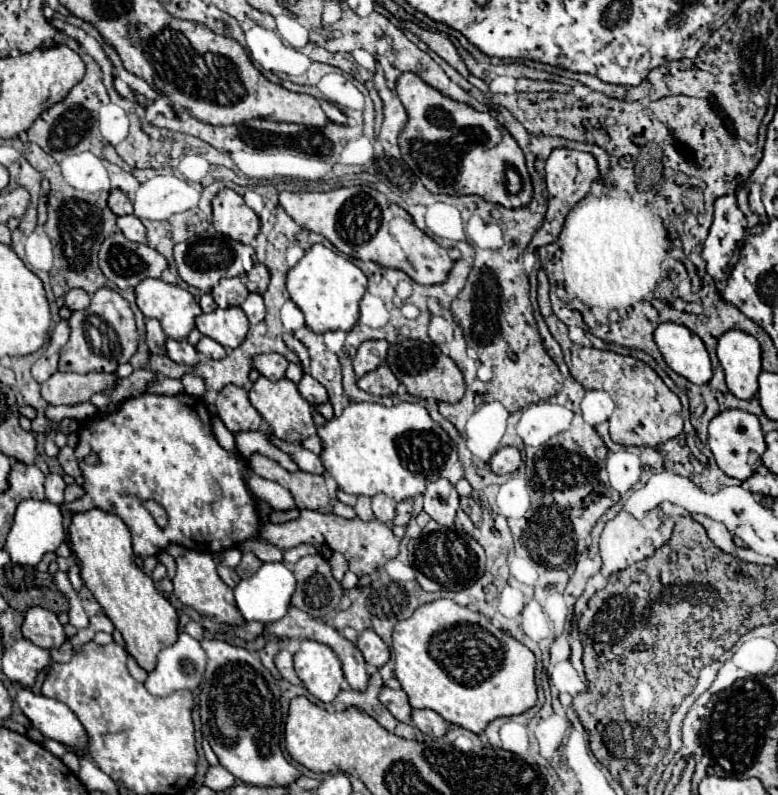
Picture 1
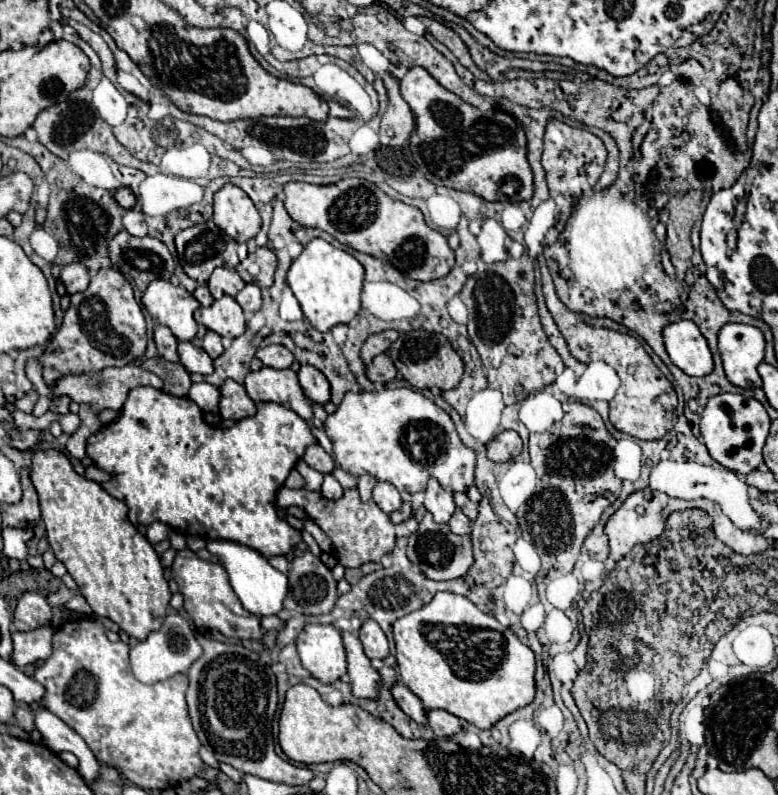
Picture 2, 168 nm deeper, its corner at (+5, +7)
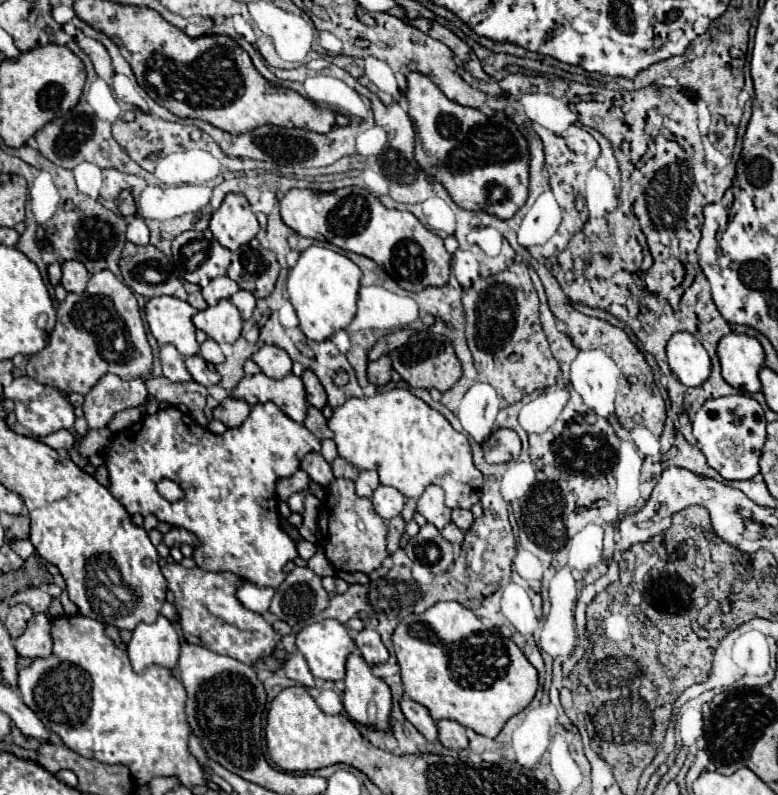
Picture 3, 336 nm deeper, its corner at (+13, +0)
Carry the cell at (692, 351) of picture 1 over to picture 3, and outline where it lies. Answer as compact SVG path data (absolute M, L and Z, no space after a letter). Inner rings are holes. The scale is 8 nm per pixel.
M687 331L675 333L669 339L667 361L671 371L687 387L699 387L711 373L711 359L705 347Z

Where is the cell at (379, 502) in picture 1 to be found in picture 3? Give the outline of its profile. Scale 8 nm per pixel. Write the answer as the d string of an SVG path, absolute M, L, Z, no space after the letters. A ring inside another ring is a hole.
M379 485L379 489L373 493L371 501L375 505L375 511L385 521L389 521L391 517L401 515L403 505L405 505L405 497L395 487L387 487L387 485Z

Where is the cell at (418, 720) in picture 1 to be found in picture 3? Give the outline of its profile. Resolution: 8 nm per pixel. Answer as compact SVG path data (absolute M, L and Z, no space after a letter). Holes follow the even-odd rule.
M443 719L443 721L437 721L437 727L439 727L439 741L449 747L449 749L467 749L469 747L469 739L465 735L465 727L459 725L457 721L449 721L449 719Z

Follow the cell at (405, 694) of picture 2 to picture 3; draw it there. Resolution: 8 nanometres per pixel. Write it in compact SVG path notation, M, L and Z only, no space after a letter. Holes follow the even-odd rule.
M405 695L403 701L401 701L401 709L403 709L405 717L425 735L427 741L437 741L437 735L439 735L437 723L431 719L429 711L427 711L423 705L415 703L413 699L409 699L409 697Z

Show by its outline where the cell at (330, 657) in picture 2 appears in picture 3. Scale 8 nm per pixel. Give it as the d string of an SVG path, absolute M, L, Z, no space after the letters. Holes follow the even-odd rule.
M323 619L299 631L297 647L307 659L309 671L327 681L339 681L345 677L345 661L349 653L355 651L349 629L337 619Z

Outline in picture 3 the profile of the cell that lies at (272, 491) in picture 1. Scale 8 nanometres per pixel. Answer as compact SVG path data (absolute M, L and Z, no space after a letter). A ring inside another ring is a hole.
M333 479L327 487L325 505L319 511L319 531L323 535L323 553L337 571L361 571L371 573L381 567L383 559L389 555L385 547L387 525L373 511L373 503L367 497L357 497L355 483L351 479Z

